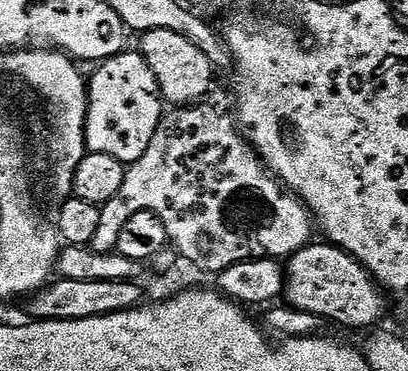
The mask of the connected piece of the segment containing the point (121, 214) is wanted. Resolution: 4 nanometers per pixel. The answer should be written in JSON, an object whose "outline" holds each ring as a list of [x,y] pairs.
{"outline":[[[215,88],[206,94],[201,101],[187,105],[185,107],[174,107],[163,116],[162,122],[156,127],[156,135],[152,135],[152,143],[148,143],[148,151],[144,151],[144,155],[140,155],[140,159],[136,159],[127,168],[124,175],[124,187],[120,187],[120,191],[116,191],[116,195],[112,195],[112,199],[108,199],[108,203],[101,206],[102,214],[100,215],[100,228],[96,230],[96,239],[92,239],[89,248],[100,253],[113,253],[117,250],[118,240],[120,239],[120,231],[124,231],[124,223],[128,223],[128,219],[132,219],[132,215],[136,215],[140,211],[148,211],[154,213],[162,220],[164,227],[172,234],[172,241],[175,246],[178,245],[194,245],[194,265],[198,269],[203,269],[206,273],[217,275],[223,273],[228,267],[232,267],[241,261],[260,261],[266,258],[270,259],[289,259],[295,253],[299,253],[304,246],[311,244],[313,233],[316,233],[316,222],[307,209],[305,203],[285,188],[281,181],[267,169],[258,156],[258,152],[254,150],[254,146],[246,140],[238,123],[238,114],[236,112],[236,101],[233,96],[230,97],[224,90]]]}

